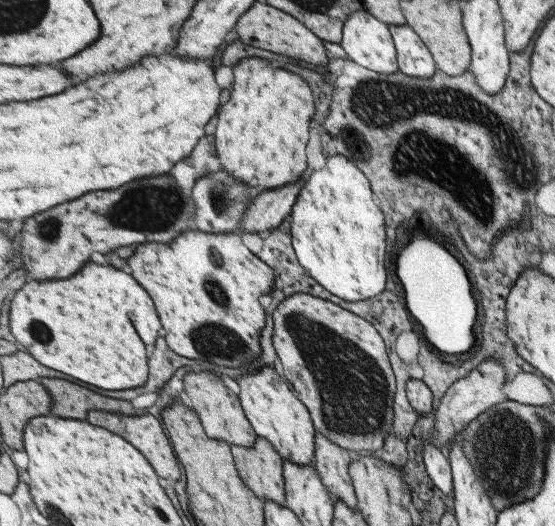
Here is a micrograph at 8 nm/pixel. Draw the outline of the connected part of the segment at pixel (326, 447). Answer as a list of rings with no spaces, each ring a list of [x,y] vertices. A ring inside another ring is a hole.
[[[317,434],[317,455],[315,466],[317,475],[332,495],[333,500],[348,504],[355,510],[357,500],[354,494],[348,465],[352,453],[330,442],[325,436]]]

